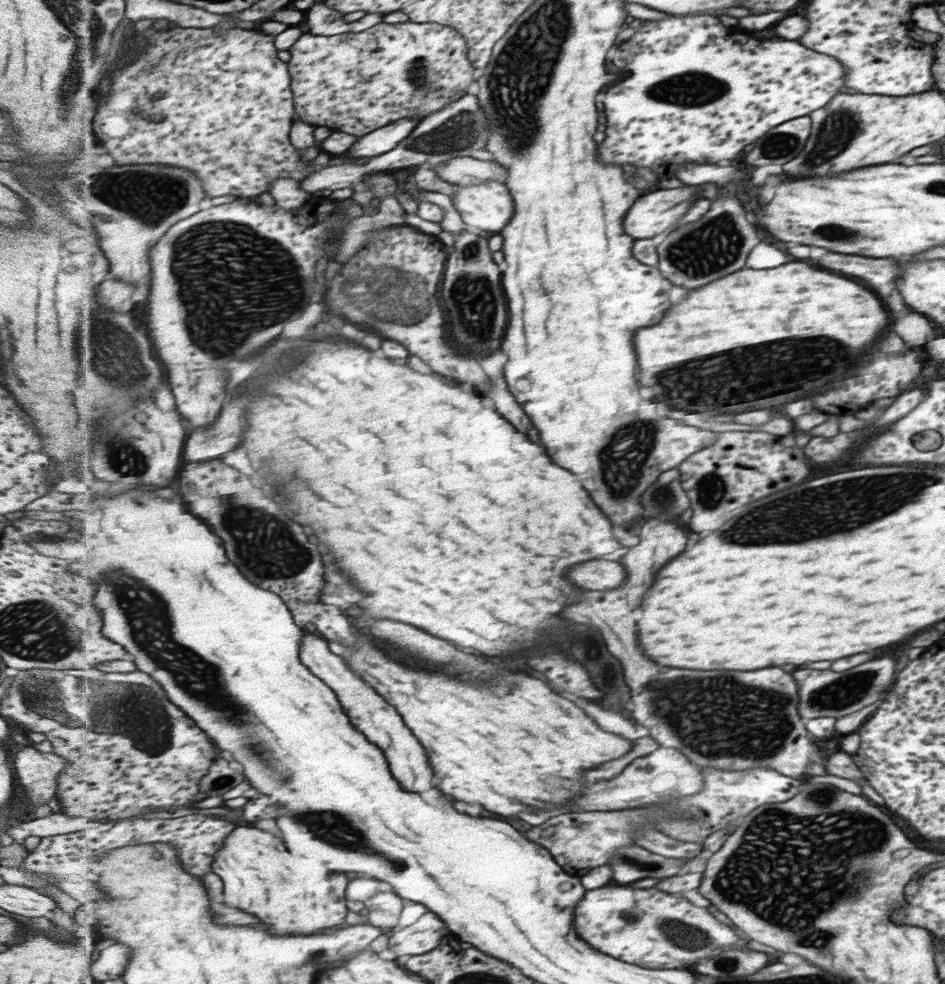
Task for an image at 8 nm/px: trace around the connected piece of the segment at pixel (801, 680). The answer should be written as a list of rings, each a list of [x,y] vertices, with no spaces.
[[[873,658],[845,672],[795,670],[793,678],[797,678],[797,686],[801,686],[801,718],[821,718],[821,716],[841,718],[873,704],[879,698],[879,694],[891,684],[893,666],[895,660],[891,658]]]

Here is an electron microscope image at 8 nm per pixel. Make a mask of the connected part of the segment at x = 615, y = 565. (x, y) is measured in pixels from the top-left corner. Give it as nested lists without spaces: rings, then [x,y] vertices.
[[[591,560],[591,562],[575,566],[569,572],[569,580],[589,590],[613,590],[627,580],[627,570],[619,562]]]

